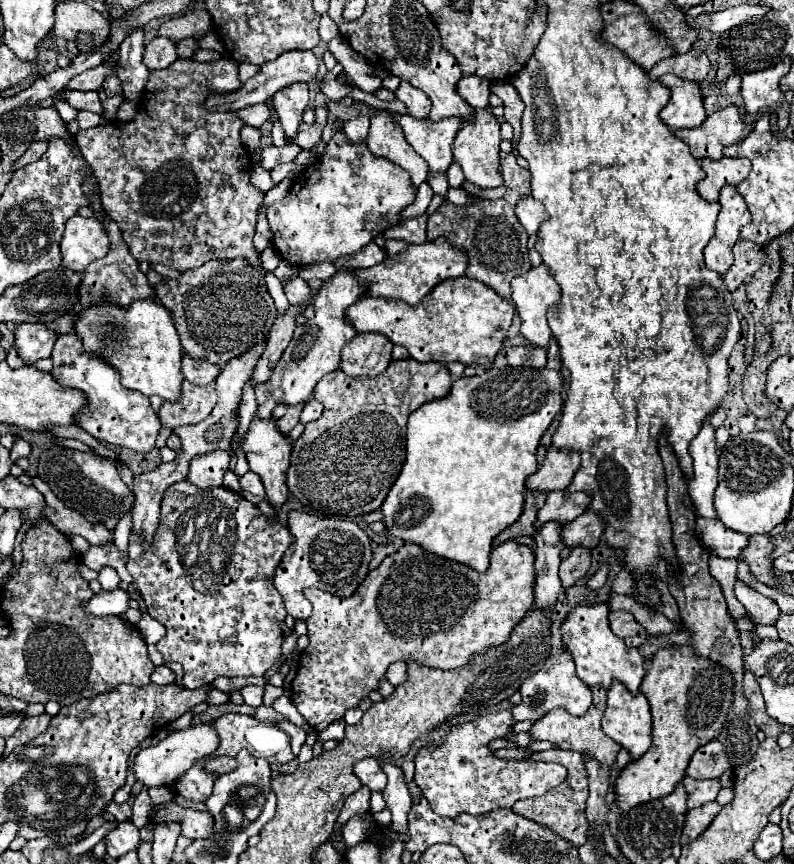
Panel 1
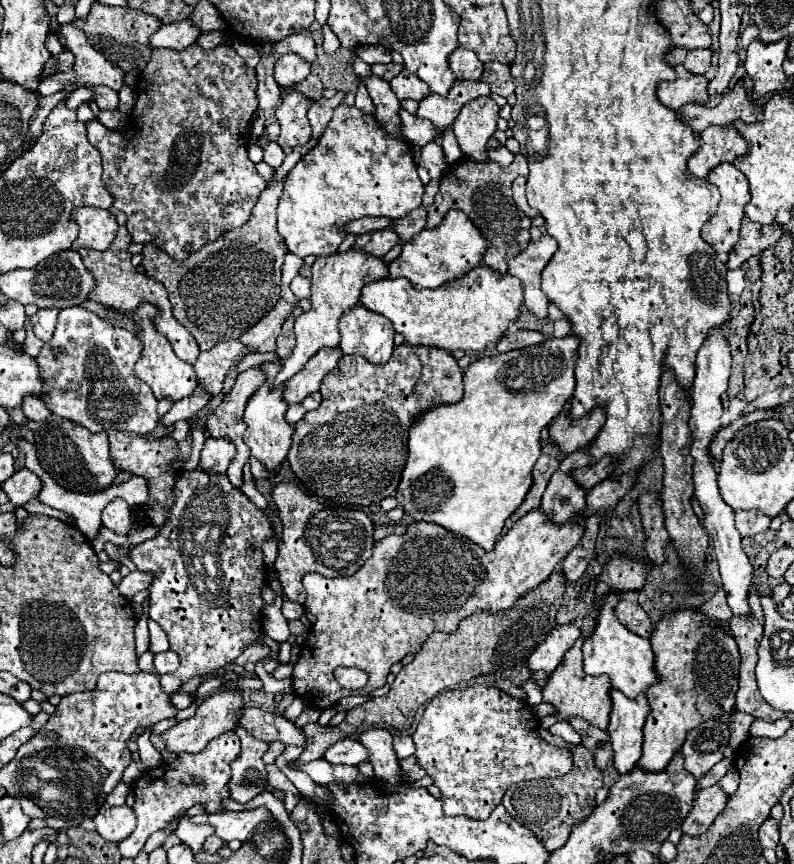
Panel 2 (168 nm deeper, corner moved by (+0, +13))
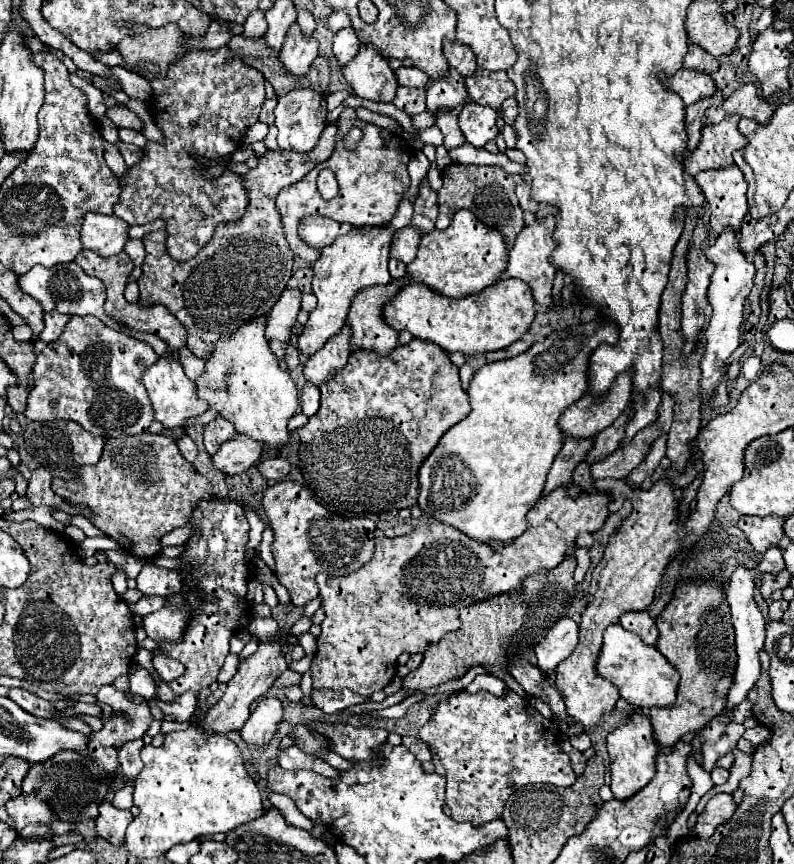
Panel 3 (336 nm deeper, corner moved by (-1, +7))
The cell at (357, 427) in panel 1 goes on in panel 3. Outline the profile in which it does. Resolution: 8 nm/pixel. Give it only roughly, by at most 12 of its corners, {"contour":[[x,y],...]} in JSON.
{"contour":[[413,339],[351,353],[297,429],[319,503],[417,503],[417,469],[469,413]]}

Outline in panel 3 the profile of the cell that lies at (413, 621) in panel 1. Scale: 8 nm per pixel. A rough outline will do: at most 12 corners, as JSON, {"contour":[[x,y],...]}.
{"contour":[[565,487],[491,547],[437,521],[317,575],[315,689],[369,697],[459,611],[557,567],[611,497]]}

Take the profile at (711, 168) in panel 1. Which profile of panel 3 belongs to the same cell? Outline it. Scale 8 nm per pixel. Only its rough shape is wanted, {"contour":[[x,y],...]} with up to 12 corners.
{"contour":[[727,115],[703,127],[697,149],[683,163],[695,177],[733,165],[733,151],[747,145]]}

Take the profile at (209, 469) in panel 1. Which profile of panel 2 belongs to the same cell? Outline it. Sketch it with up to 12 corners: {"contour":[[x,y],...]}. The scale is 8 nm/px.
{"contour":[[208,437],[200,467],[226,473],[236,455],[228,437]]}

